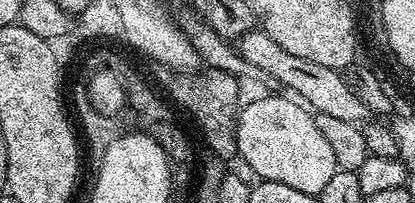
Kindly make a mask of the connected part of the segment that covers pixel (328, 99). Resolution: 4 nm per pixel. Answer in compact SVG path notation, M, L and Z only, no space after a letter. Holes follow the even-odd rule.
M253 28L238 42L238 49L244 59L254 68L262 68L274 80L278 80L285 91L291 92L305 107L311 108L316 114L335 116L337 120L350 120L357 124L363 123L366 118L365 106L350 92L350 88L343 83L343 76L339 70L331 70L323 64L294 56L279 46L277 41L272 40L260 28ZM313 106L313 107L312 107Z

